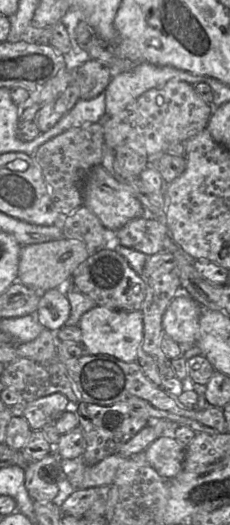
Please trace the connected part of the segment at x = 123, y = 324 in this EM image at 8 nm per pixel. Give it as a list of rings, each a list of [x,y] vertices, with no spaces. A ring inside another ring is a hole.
[[[96,305],[82,315],[78,327],[82,332],[81,346],[92,355],[111,355],[124,362],[135,362],[143,340],[143,314],[139,311],[109,309]]]

